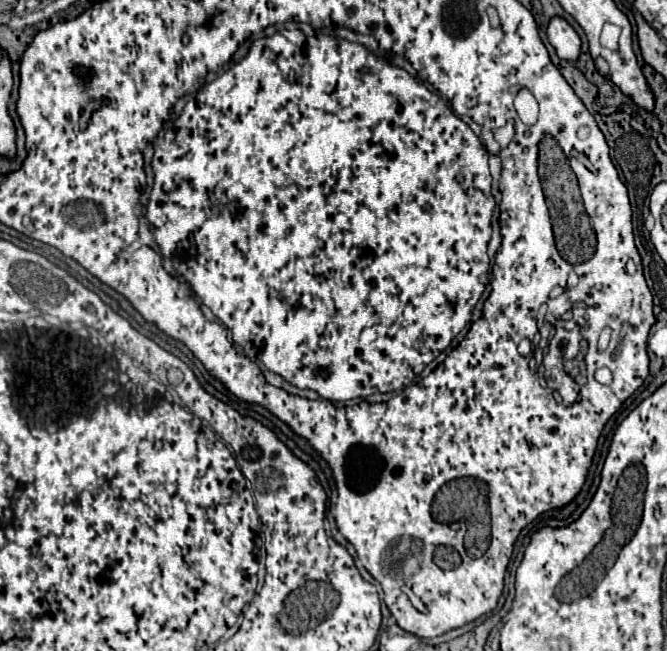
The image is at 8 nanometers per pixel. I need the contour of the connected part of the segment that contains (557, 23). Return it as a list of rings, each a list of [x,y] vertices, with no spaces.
[[[552,17],[548,23],[548,41],[560,59],[576,61],[580,55],[580,37],[572,25],[562,17]]]

